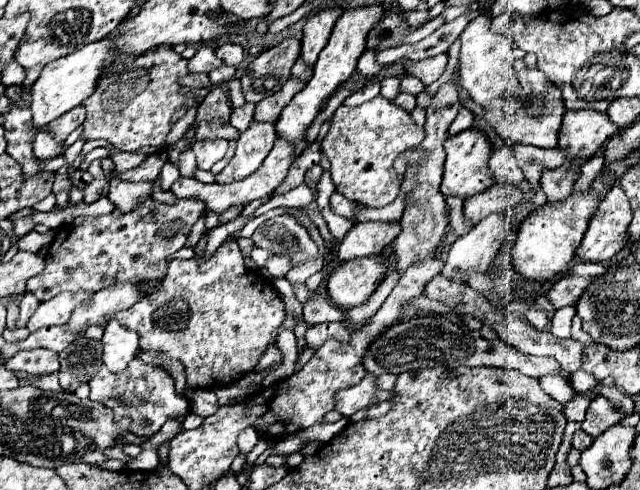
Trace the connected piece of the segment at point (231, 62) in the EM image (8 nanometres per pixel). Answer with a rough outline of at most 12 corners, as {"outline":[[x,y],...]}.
{"outline":[[223,44],[215,50],[225,66],[241,66],[243,48]]}

